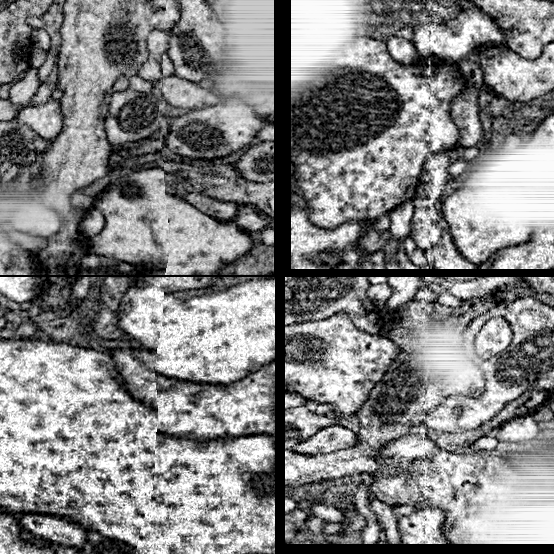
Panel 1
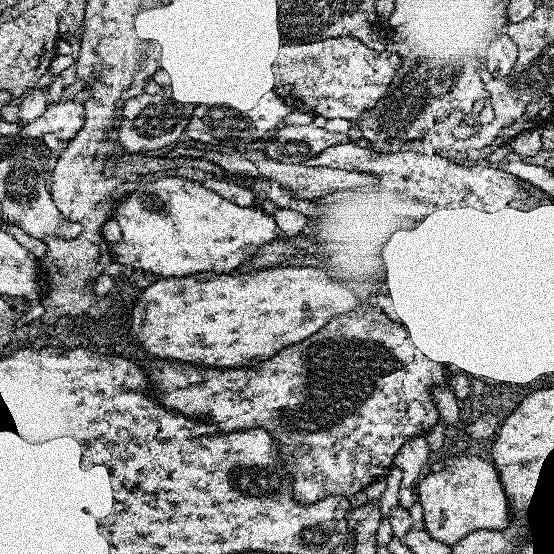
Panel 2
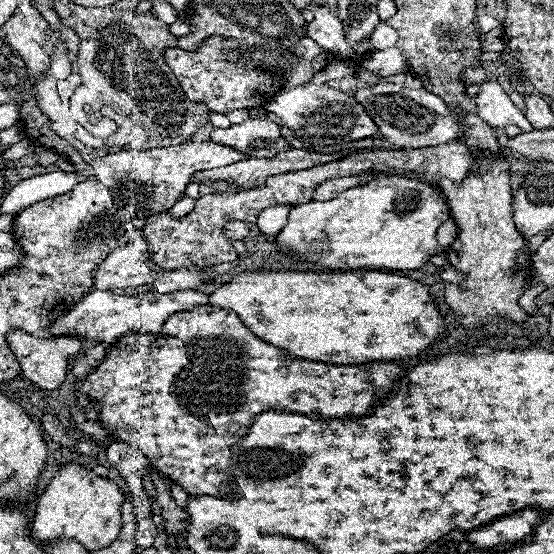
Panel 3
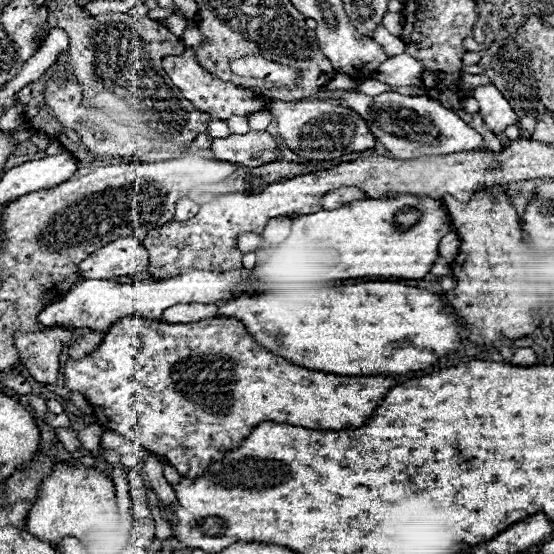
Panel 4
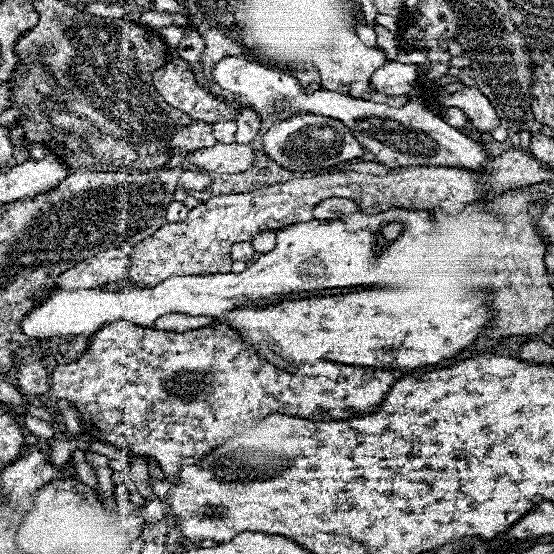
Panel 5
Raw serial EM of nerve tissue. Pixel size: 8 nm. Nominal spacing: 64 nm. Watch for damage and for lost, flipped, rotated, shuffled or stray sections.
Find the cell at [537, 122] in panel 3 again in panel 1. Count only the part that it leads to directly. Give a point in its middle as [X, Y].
[20, 94]

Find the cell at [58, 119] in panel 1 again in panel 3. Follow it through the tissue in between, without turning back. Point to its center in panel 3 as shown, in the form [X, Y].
[493, 106]

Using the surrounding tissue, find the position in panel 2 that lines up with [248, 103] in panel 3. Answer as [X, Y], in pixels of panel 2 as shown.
[315, 107]

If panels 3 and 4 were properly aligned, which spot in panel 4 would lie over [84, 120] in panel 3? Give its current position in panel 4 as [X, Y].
[88, 130]

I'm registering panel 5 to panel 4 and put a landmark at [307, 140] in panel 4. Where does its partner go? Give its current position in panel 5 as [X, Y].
[296, 149]

